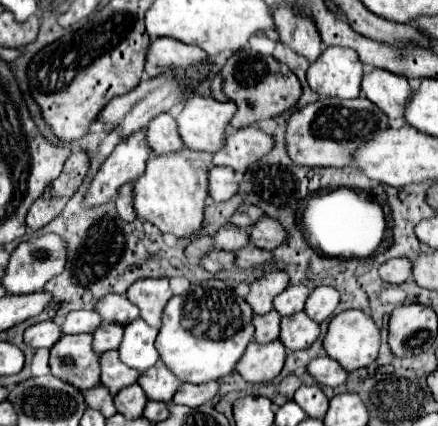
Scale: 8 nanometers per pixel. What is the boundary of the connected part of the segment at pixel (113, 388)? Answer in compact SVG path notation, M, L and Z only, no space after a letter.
M106 351L100 355L100 383L108 387L110 395L116 395L120 389L136 383L138 377L138 371L132 371L130 367L124 367L124 363L120 363L118 351Z

